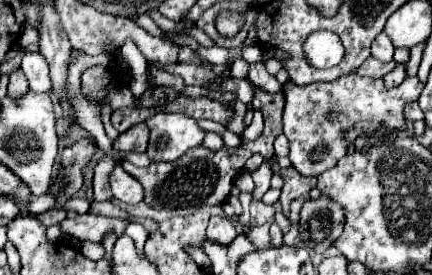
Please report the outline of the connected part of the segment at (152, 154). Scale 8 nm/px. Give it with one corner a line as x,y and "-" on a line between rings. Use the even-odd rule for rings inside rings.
157,111
147,121
151,131
147,155
151,161
175,161
187,149
203,143
205,131
185,113

